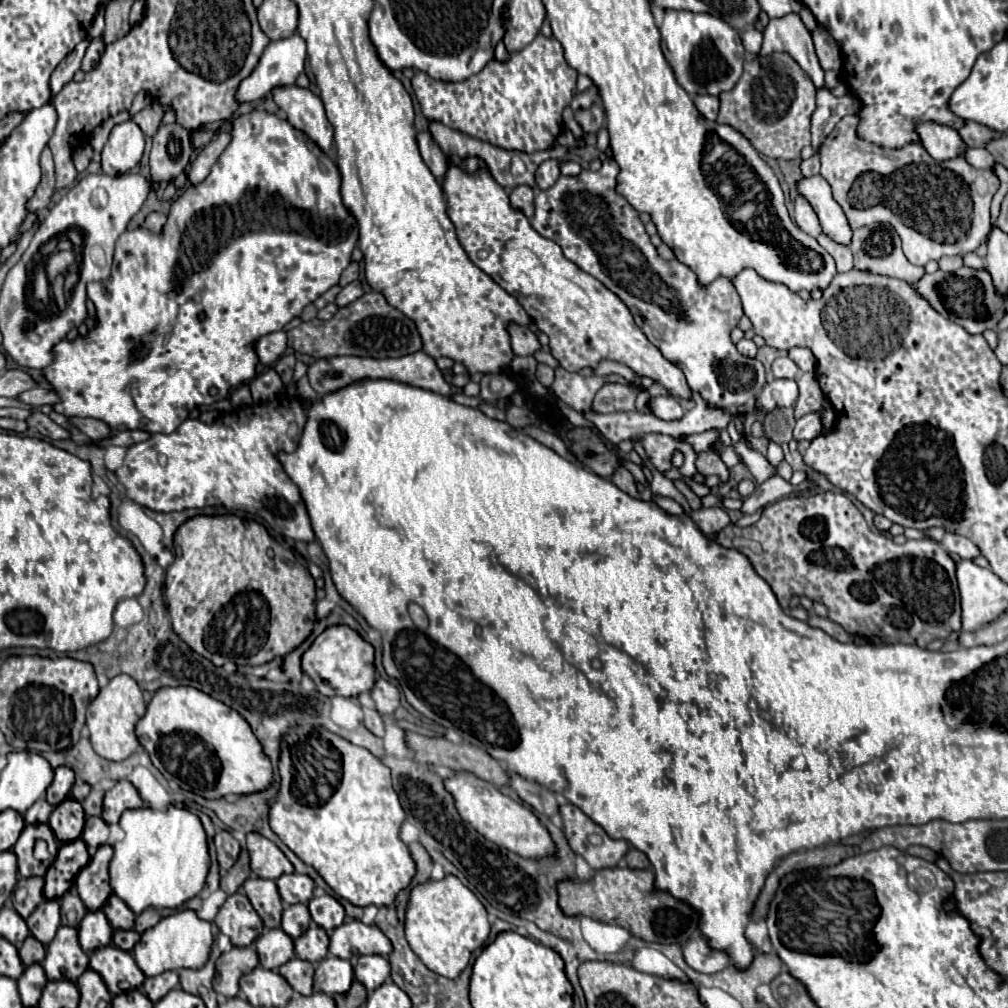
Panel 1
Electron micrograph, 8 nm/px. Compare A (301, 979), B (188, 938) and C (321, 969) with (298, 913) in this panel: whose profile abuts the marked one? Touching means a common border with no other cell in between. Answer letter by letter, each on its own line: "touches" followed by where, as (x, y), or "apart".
A: apart
B: apart
C: apart

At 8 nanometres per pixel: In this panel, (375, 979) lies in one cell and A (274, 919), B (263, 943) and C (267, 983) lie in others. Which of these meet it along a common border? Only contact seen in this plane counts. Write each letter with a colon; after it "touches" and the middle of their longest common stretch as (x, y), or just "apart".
A: apart
B: apart
C: apart

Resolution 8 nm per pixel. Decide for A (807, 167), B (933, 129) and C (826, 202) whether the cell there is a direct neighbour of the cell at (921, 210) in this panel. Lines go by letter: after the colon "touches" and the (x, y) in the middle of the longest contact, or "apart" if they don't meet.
A: touches (819, 162)
B: touches (932, 156)
C: touches (836, 201)

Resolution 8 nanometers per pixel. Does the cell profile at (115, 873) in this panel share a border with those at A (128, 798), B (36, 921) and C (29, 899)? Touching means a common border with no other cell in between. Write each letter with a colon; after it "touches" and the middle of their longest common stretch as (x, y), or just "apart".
A: touches (126, 809)
B: apart
C: apart

